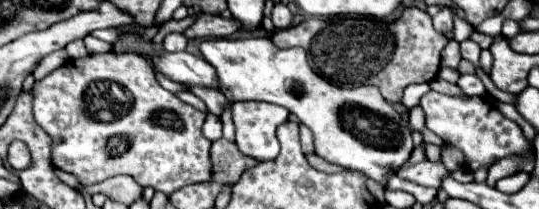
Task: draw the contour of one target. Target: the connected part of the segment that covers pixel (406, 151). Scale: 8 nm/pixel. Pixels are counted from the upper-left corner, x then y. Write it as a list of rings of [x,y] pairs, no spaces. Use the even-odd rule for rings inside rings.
[[[267,37],[247,39],[205,39],[201,53],[215,67],[219,91],[229,103],[237,101],[265,101],[289,109],[315,135],[317,155],[329,163],[349,167],[365,173],[381,187],[387,185],[387,173],[403,167],[411,157],[413,139],[411,127],[387,103],[379,89],[363,85],[357,89],[343,89],[321,79],[307,65],[303,49],[279,49]]]

